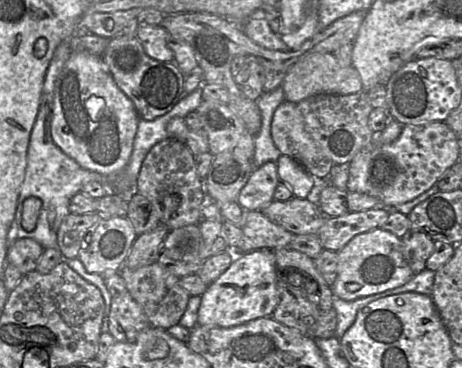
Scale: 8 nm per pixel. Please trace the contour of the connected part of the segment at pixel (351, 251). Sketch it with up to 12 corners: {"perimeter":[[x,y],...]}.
{"perimeter":[[382,227],[338,251],[330,286],[346,301],[414,276],[402,239]]}

